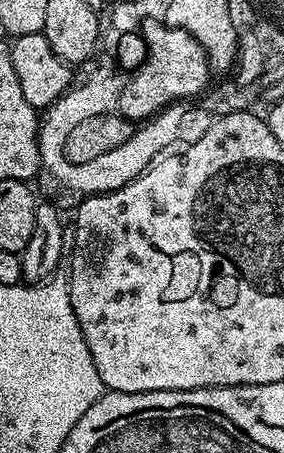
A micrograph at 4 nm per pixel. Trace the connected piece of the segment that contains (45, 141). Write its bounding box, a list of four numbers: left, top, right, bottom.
[38,82,211,195]

